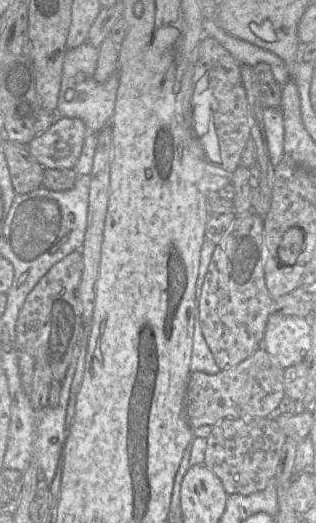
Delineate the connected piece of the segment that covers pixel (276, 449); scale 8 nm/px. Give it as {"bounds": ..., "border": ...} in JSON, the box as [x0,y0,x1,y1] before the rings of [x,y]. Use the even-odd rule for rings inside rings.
{"bounds":[203,415,286,495],"border":[[[275,415],[225,418],[213,426],[207,438],[203,464],[222,481],[228,495],[235,493],[249,495],[261,491],[269,485],[278,485],[279,463],[285,438],[286,435],[280,428]]]}

